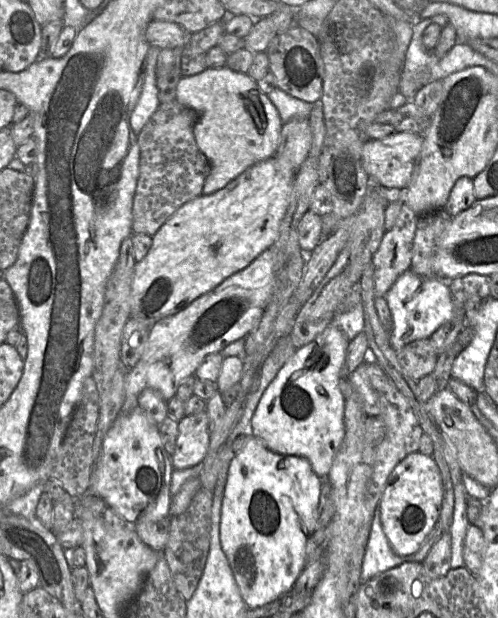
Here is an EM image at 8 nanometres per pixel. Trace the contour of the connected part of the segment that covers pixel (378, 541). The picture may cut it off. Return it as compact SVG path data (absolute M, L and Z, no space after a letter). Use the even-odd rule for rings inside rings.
M375 509L362 559L360 583L405 561L413 561L413 554L400 557L391 548L381 526L380 511Z

